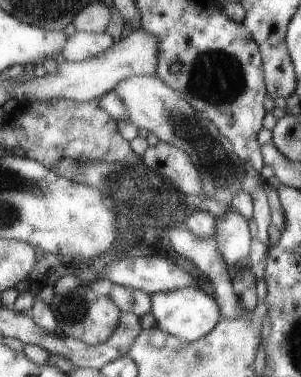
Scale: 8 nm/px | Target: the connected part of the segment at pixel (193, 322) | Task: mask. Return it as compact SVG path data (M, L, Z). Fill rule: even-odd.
M181 288L173 291L157 292L150 296L150 312L155 317L156 327L186 342L203 338L204 335L215 329L220 323L220 319L223 318L217 299L197 288Z

